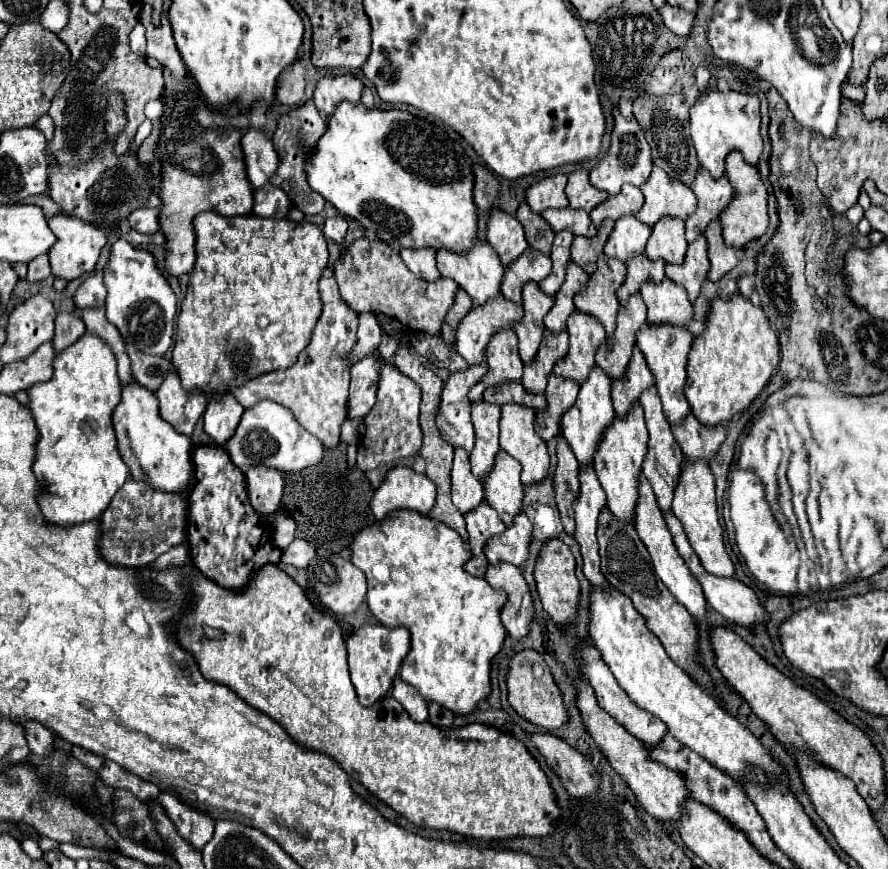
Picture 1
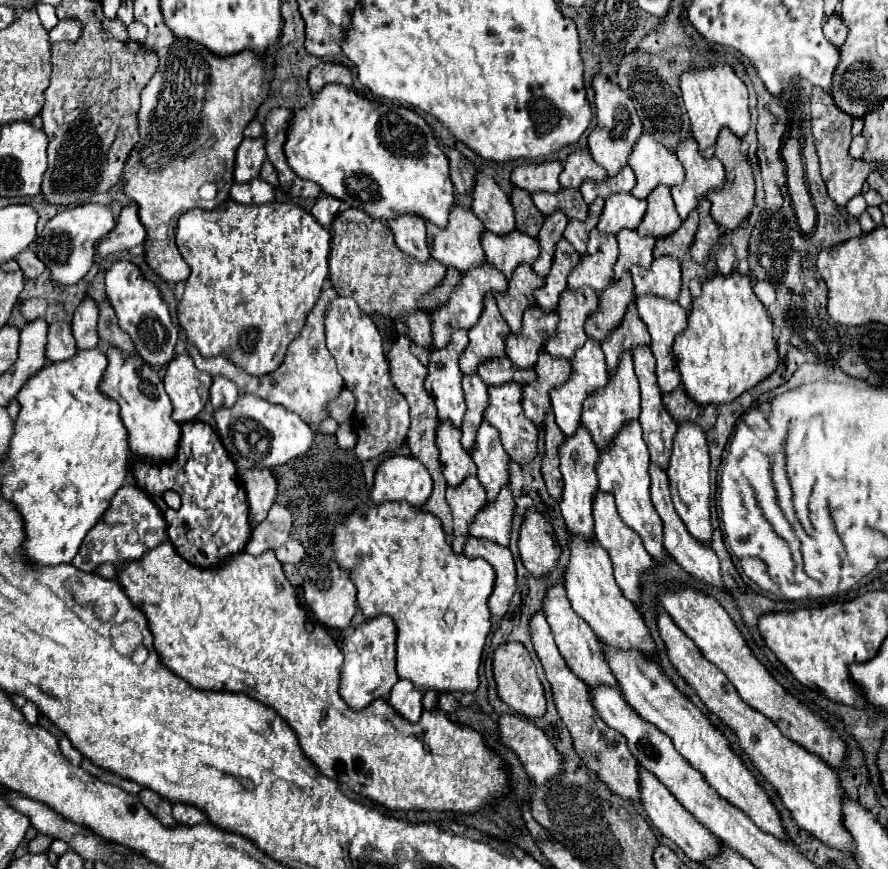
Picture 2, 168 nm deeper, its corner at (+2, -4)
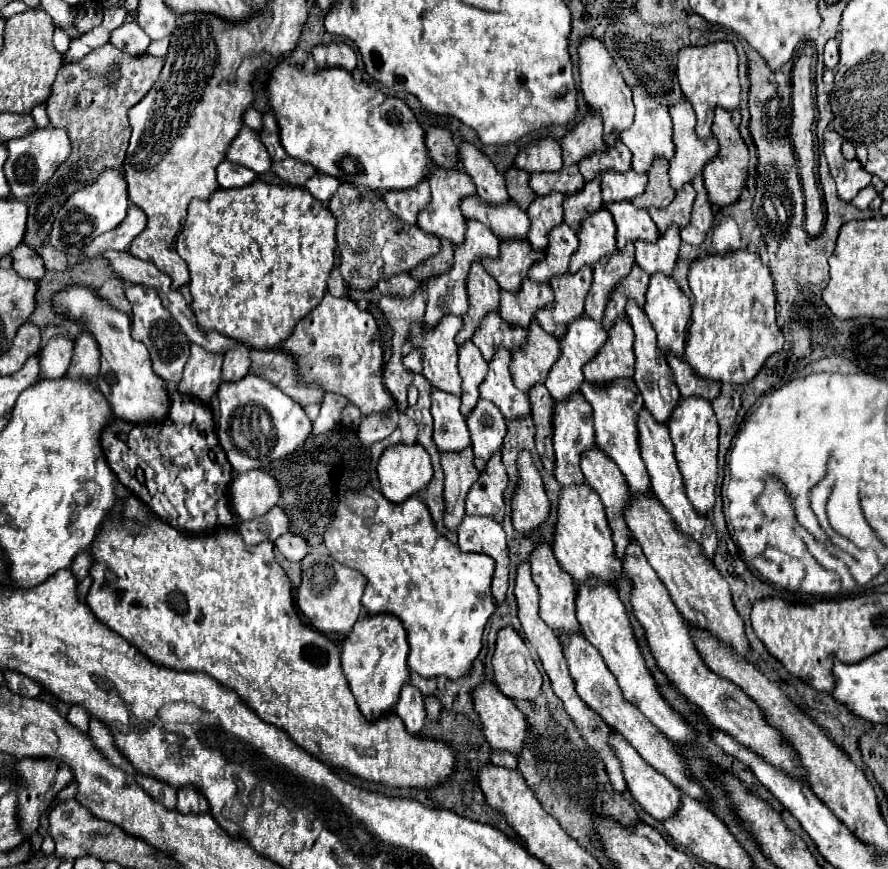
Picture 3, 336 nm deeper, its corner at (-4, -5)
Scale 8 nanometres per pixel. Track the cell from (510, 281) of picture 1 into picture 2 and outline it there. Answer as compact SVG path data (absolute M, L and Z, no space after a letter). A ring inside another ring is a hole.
M484 232L482 246L488 264L500 270L506 280L512 276L514 268L518 268L520 264L534 264L534 260L540 256L540 244L524 232L512 232L510 236Z

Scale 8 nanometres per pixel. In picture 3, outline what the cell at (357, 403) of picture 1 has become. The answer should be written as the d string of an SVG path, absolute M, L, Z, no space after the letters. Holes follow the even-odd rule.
M326 393L320 403L320 415L312 421L312 435L320 435L334 429L336 423L340 421L340 413L346 403L348 403L346 397L340 397L336 393Z

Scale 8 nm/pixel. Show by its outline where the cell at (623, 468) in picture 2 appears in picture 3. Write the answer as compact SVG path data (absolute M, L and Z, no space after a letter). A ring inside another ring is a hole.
M632 379L628 381L612 381L608 389L596 389L596 385L588 385L584 381L582 395L594 409L594 429L596 429L596 443L598 447L618 465L618 469L624 473L626 483L636 493L646 493L650 487L650 477L644 467L644 461L640 457L640 445L638 445L638 427L636 417L642 407L640 391L636 389L636 383Z

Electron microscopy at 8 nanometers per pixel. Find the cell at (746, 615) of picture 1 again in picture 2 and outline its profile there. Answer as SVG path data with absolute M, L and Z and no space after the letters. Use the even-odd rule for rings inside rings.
M650 464L650 478L652 478L652 484L650 484L652 502L654 502L656 512L658 512L660 518L662 518L662 524L664 524L664 548L668 550L668 554L670 554L692 578L696 578L696 580L702 582L702 584L708 584L708 586L714 586L714 588L722 588L722 590L724 590L718 556L714 554L714 550L712 550L710 546L704 546L704 544L700 544L698 540L694 540L694 538L690 536L690 532L686 530L684 522L680 520L680 516L676 514L676 510L674 510L674 506L672 506L672 500L670 500L670 490L668 490L668 476L666 476L666 472L664 472L658 464Z

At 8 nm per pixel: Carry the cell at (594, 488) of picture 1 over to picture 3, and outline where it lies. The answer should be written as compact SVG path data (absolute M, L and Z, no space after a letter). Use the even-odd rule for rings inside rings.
M570 397L568 401L556 401L552 415L554 415L552 441L554 441L554 453L556 453L554 477L560 485L584 483L584 475L580 471L580 455L582 455L582 451L586 451L594 445L594 441L592 441L592 433L594 433L592 407L588 405L588 401L584 397Z

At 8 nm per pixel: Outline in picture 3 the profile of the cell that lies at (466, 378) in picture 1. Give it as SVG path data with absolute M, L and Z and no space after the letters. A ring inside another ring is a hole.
M440 317L436 327L426 327L424 323L412 323L408 331L408 341L414 349L422 351L422 375L438 389L444 389L454 395L462 395L460 389L460 373L458 373L458 345L454 341L456 333L462 329L462 319L460 317Z

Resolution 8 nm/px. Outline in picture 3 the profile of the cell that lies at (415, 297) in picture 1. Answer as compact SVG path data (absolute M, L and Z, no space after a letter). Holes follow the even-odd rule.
M342 183L332 195L332 201L328 201L328 209L338 221L336 241L342 259L340 269L346 285L352 289L374 289L378 279L410 271L440 251L438 237L424 233L418 225L404 225L404 221L396 221L380 193L368 193L368 189L356 189L356 185Z

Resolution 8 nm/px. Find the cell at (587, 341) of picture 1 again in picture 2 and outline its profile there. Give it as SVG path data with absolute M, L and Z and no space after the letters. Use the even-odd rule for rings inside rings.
M582 288L578 292L566 290L558 304L558 332L546 342L546 352L554 358L566 358L572 362L578 346L588 340L584 324L594 312L598 312L598 296L590 292L590 288Z

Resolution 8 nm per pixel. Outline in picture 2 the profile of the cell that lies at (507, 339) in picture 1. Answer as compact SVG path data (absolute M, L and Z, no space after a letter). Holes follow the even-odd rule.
M488 296L478 324L468 332L470 344L460 358L462 372L476 372L478 364L486 364L486 360L498 360L498 356L506 356L506 336L510 336L510 328L502 320L494 298Z

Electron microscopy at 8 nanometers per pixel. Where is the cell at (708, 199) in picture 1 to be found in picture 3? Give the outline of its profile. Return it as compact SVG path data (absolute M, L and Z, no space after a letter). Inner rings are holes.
M682 97L678 103L672 103L668 109L674 125L676 143L676 157L672 157L668 173L672 189L678 191L684 183L690 183L696 173L702 173L708 159L718 155L718 141L714 137L696 137L696 115L686 97Z

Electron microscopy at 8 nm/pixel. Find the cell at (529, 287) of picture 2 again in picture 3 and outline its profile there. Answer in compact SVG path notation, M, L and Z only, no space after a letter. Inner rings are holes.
M524 239L524 241L500 241L500 257L496 257L496 261L482 263L502 289L516 293L530 265L536 263L538 259L544 259L544 253L532 249L532 245Z

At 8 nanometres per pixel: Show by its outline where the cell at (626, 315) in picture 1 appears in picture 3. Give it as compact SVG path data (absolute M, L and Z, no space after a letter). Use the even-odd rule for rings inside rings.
M634 245L624 247L624 251L616 249L616 253L608 253L604 261L598 261L594 269L592 287L586 297L586 315L594 321L602 321L606 301L616 287L616 283L630 273L634 265Z

